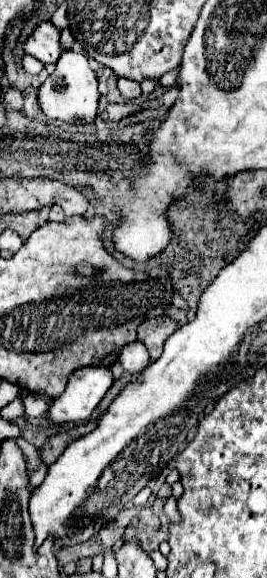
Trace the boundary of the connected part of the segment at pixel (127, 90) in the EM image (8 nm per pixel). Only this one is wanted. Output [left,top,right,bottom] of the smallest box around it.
[117,80,141,100]

